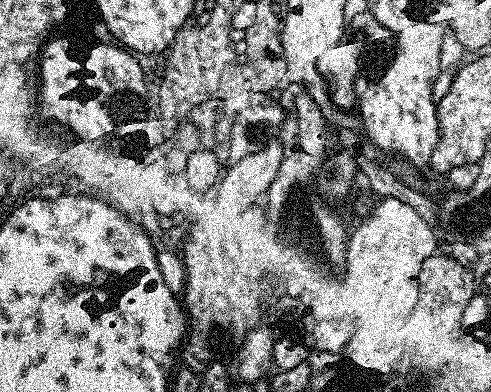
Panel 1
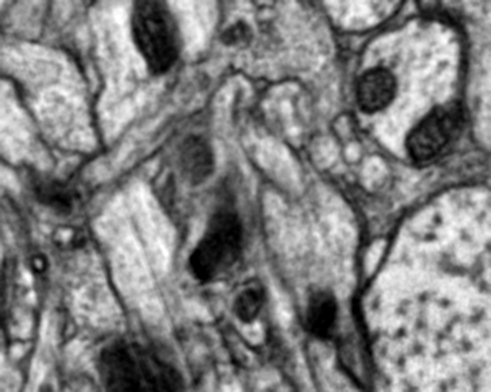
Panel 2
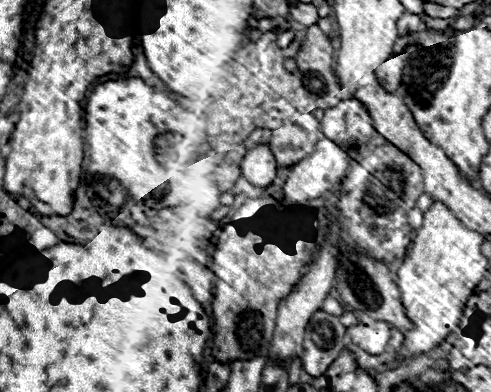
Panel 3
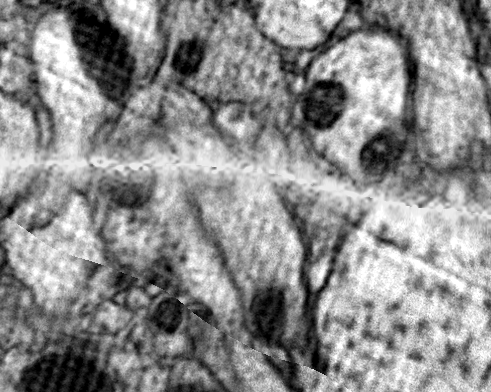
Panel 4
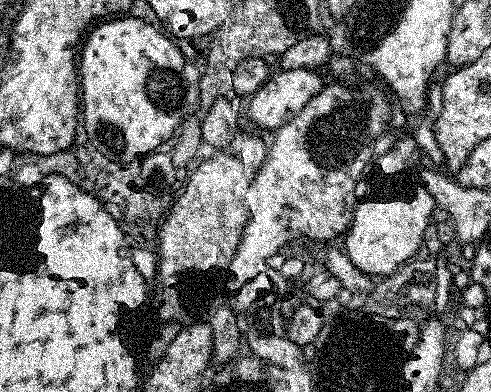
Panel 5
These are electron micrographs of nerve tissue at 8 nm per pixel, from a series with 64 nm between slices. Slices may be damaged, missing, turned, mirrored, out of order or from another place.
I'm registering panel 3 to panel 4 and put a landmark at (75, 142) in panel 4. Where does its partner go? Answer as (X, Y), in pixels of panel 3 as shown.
(460, 142)

